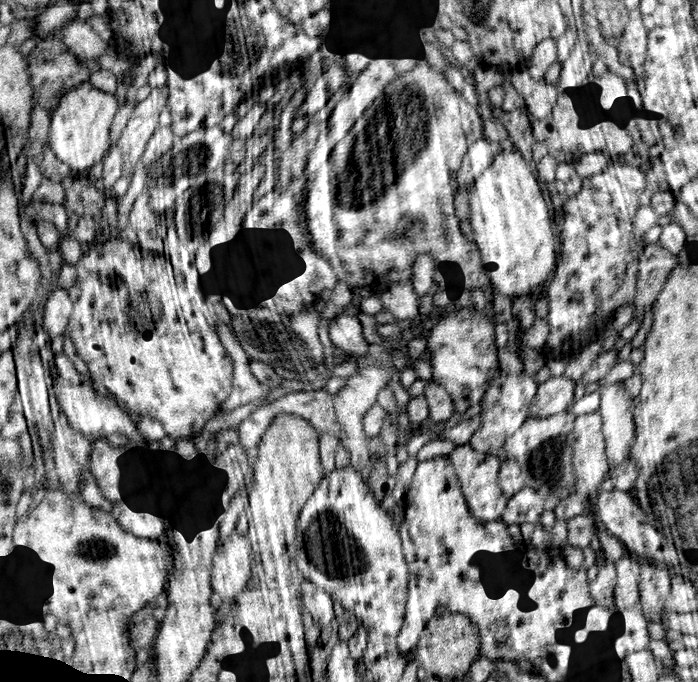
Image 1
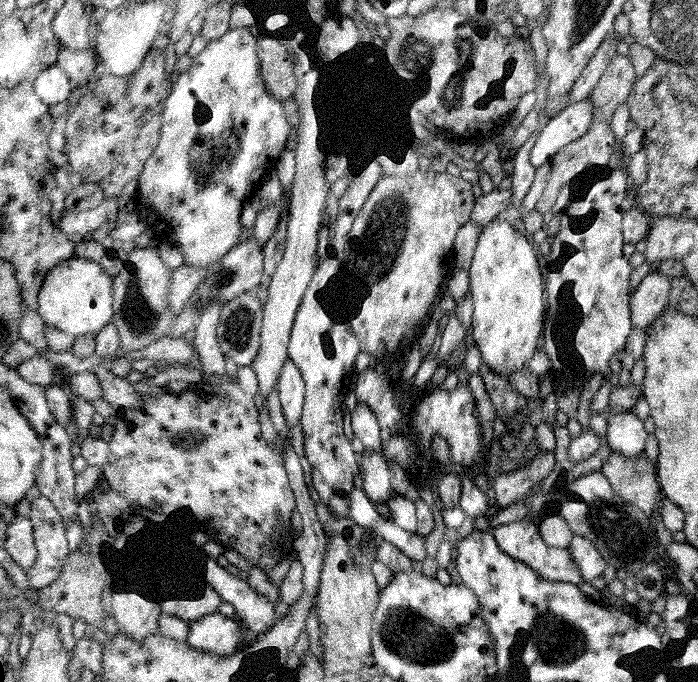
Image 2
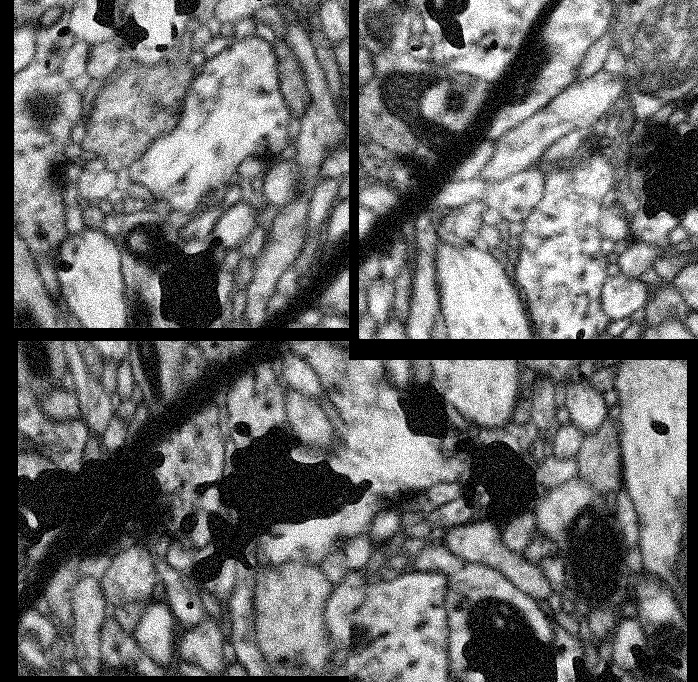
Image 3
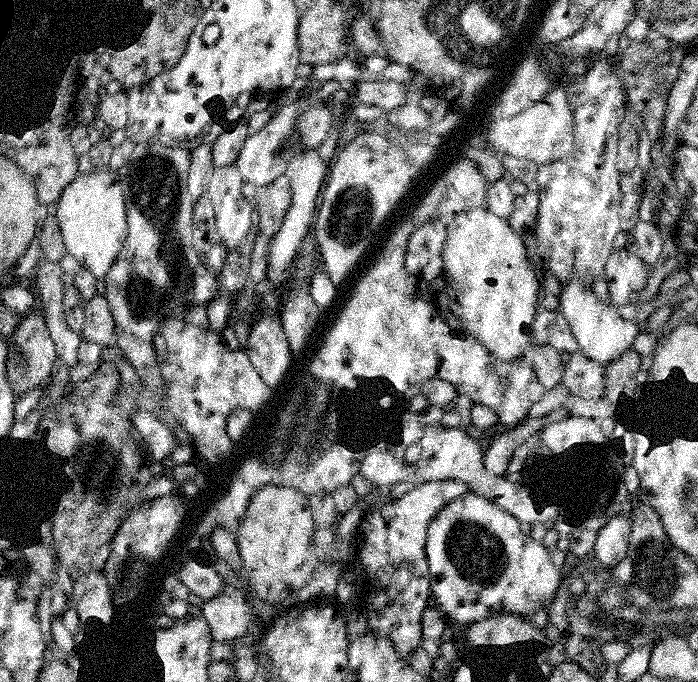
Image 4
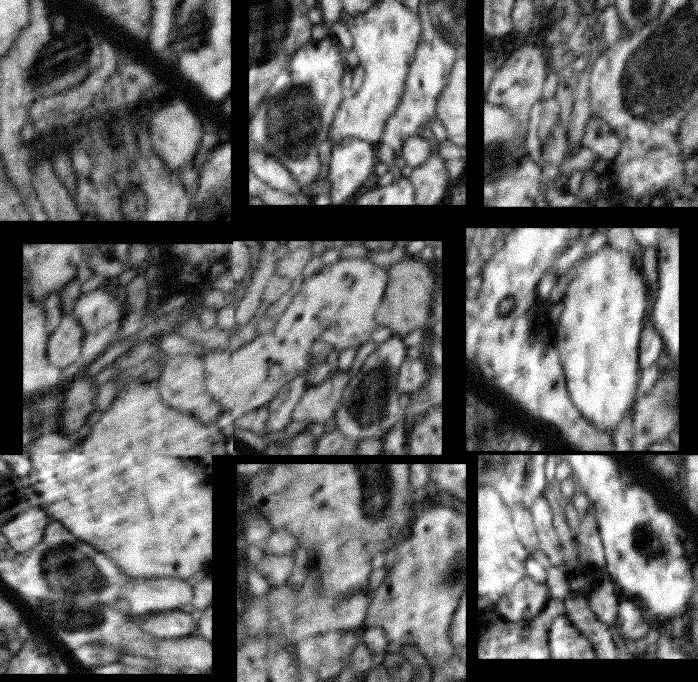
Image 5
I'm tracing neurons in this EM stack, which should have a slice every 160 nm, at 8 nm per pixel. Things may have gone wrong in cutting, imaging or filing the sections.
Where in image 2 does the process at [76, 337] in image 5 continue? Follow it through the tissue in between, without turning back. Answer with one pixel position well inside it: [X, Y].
[650, 299]

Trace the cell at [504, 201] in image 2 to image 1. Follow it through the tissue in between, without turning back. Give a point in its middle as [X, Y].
[479, 159]

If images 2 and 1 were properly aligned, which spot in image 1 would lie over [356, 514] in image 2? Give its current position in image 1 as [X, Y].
[312, 410]

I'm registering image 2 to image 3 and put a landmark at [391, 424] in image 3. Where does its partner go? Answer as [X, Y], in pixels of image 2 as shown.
[427, 402]

